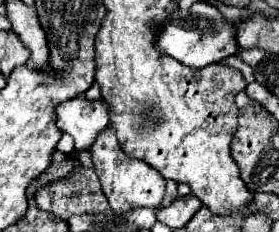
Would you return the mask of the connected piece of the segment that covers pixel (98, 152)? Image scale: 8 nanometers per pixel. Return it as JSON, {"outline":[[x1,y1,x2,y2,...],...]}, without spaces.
{"outline":[[106,127,98,133,98,139,90,147,90,153,92,153,92,161,94,161,94,171,96,171,96,175,100,177,100,183,102,183,102,191,108,197,108,203,110,203,110,207,116,215,122,215,122,213,126,213,130,209,138,209,138,207,158,209,158,205,164,197,166,179,148,163,126,155,118,147,114,127]]}

